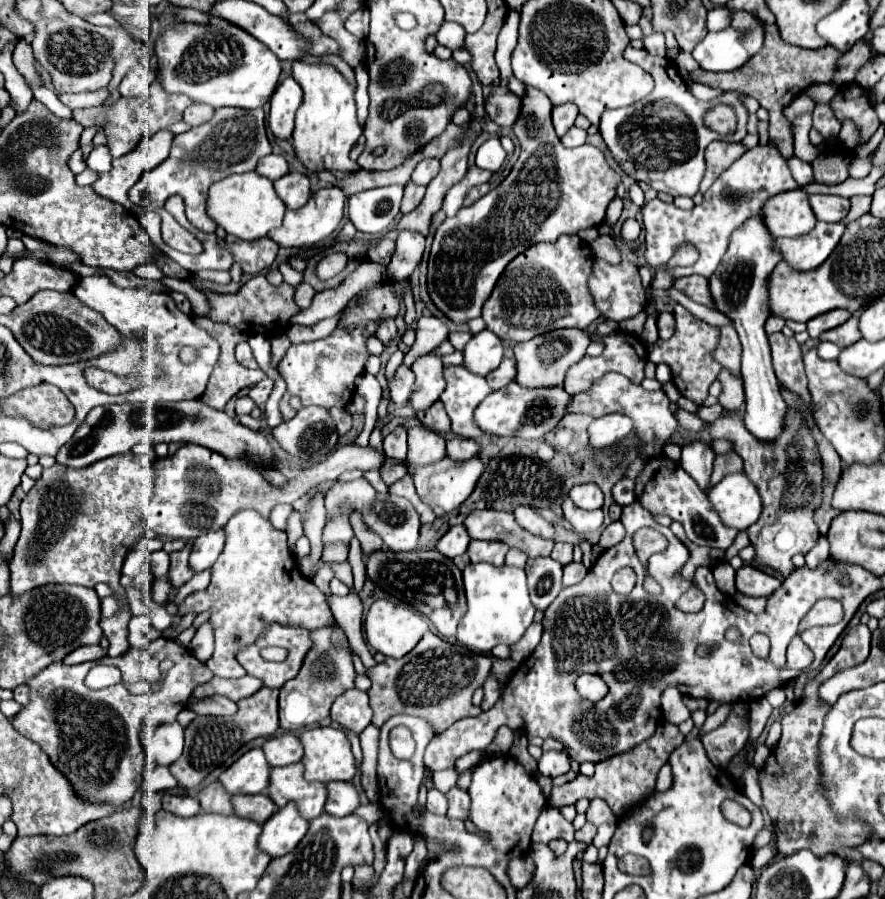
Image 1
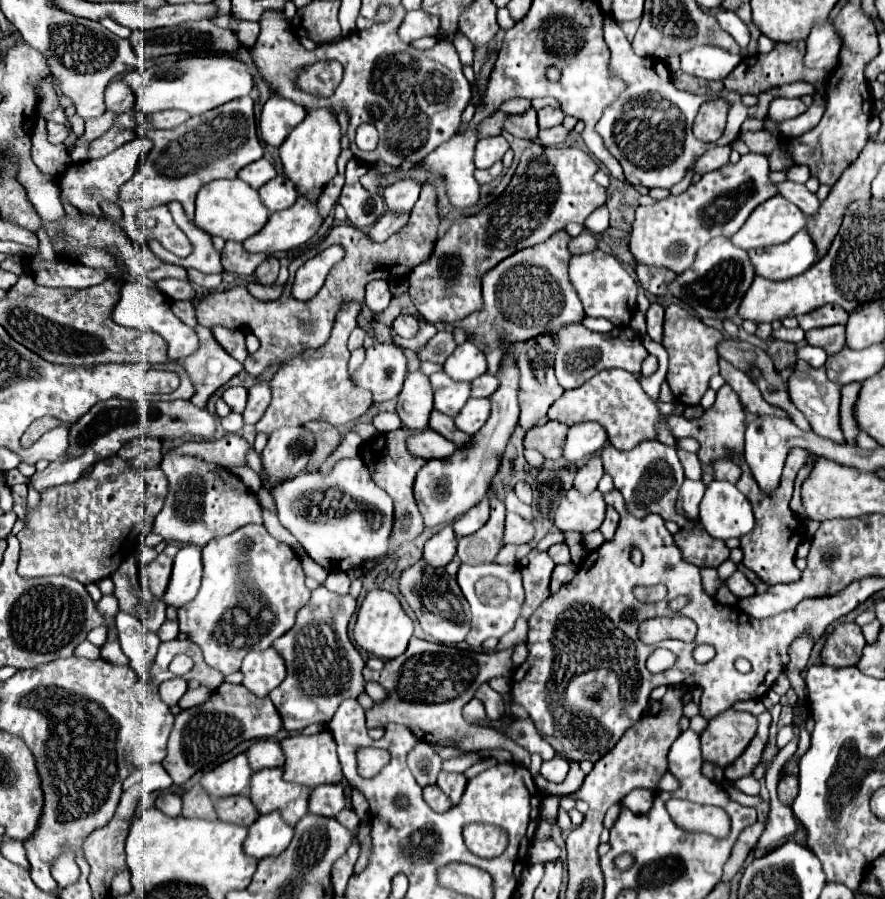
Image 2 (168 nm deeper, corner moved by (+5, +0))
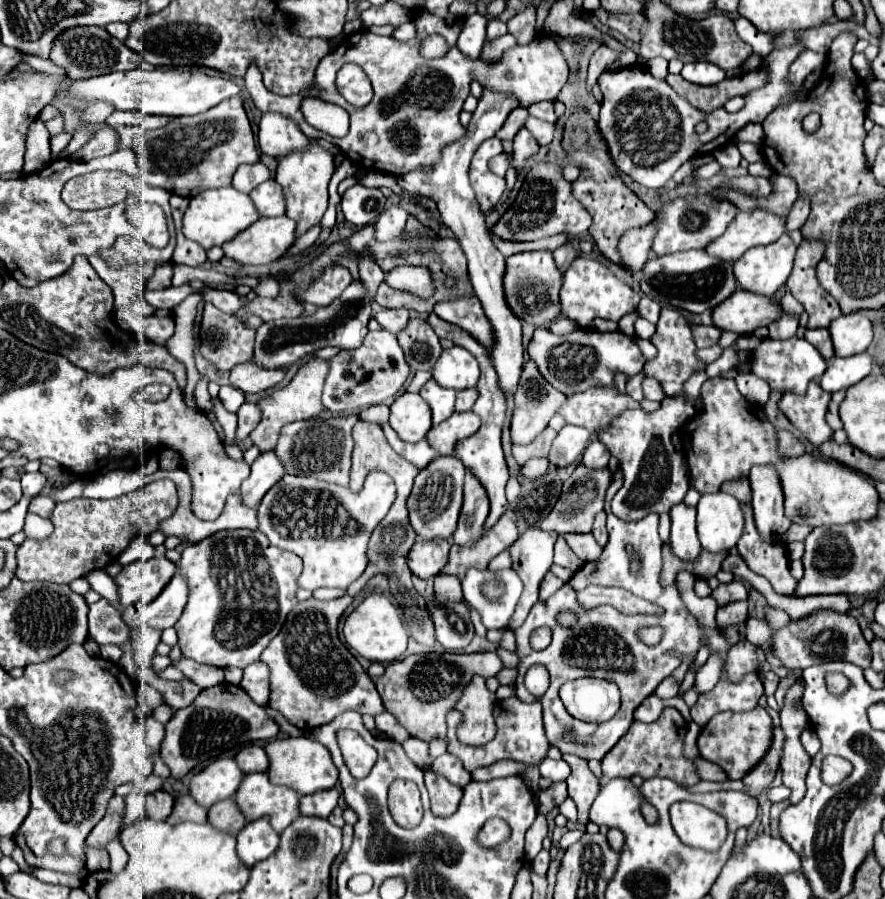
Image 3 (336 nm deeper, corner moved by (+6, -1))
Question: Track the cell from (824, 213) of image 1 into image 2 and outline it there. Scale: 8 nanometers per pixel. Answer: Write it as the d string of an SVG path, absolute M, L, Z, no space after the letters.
M782 182L776 184L780 196L784 196L786 200L790 200L792 204L796 204L806 216L814 216L820 208L820 200L816 194L812 194L804 184L796 184L796 182Z

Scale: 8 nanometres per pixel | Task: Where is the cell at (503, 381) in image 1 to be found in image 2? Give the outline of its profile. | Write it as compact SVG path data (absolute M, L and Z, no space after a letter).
M484 374L484 376L478 376L476 380L472 380L472 396L474 398L486 398L486 396L492 396L498 388L500 380L498 380L498 374Z

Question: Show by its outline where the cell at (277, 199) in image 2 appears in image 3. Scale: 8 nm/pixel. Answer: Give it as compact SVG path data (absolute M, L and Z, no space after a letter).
M273 179L257 185L249 193L249 197L251 197L253 205L257 205L257 211L261 213L261 217L277 217L277 215L285 213L281 185L277 185L277 181L273 181Z

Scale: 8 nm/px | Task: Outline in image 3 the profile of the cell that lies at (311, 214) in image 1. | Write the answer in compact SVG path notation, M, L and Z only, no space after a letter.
M287 215L261 217L221 249L225 257L239 265L269 265L279 259L293 241L295 223Z

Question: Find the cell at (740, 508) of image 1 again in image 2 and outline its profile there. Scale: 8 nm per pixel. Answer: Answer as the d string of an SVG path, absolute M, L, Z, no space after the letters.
M712 480L700 502L700 522L718 540L740 538L754 528L752 506L746 496L726 480Z

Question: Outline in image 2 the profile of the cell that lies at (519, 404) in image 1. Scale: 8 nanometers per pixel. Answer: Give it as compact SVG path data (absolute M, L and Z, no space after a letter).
M470 398L462 408L462 412L454 418L454 422L458 428L462 428L462 432L472 436L486 424L490 410L492 410L490 398Z

